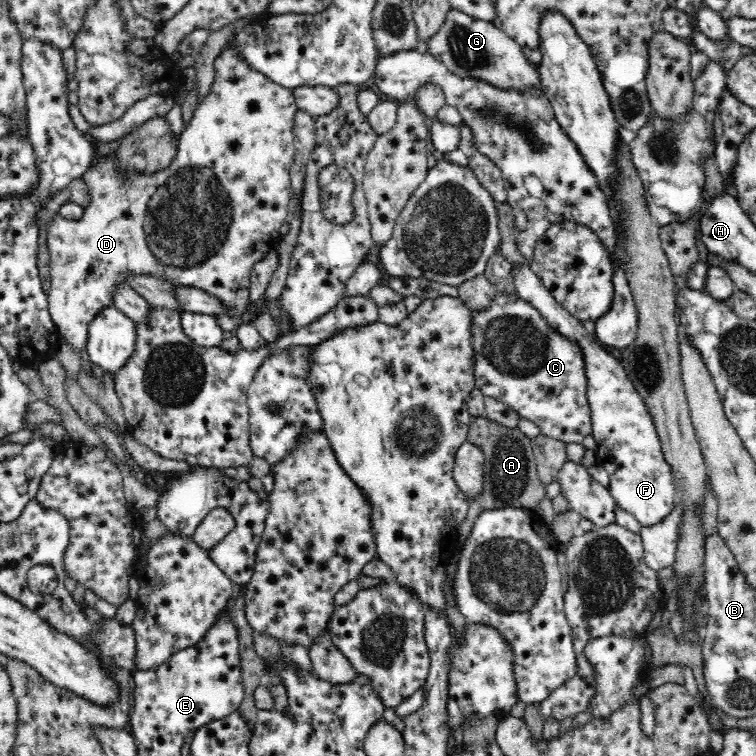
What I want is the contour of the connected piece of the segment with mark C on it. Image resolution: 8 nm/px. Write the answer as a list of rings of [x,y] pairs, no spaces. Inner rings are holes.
[[[499,294],[485,310],[474,313],[472,326],[475,386],[486,398],[508,404],[522,418],[531,420],[546,436],[563,443],[580,444],[592,432],[591,412],[587,402],[587,378],[581,346],[571,338],[559,334],[530,303],[517,295]]]

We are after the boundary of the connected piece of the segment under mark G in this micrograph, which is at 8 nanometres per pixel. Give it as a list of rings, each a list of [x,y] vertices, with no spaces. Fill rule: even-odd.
[[[451,8],[442,28],[428,41],[427,47],[435,60],[462,78],[484,80],[498,88],[524,90],[526,86],[535,86],[540,89],[539,71],[528,63],[520,45],[491,22],[468,16],[464,11]]]

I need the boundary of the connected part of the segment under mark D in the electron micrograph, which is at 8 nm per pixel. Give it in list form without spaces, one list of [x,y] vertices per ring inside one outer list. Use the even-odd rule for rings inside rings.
[[[224,48],[224,52],[215,60],[215,81],[212,83],[211,91],[197,104],[193,112],[192,120],[178,138],[177,150],[171,164],[164,170],[149,174],[138,175],[132,179],[122,179],[118,171],[118,163],[112,156],[98,158],[93,162],[91,169],[83,176],[83,181],[88,185],[91,196],[91,203],[84,207],[82,218],[77,221],[69,221],[59,214],[52,216],[46,228],[46,247],[49,251],[50,279],[48,290],[49,314],[54,322],[57,332],[62,341],[67,343],[74,350],[84,350],[86,338],[88,338],[88,326],[95,320],[96,314],[104,306],[112,305],[114,287],[123,283],[123,273],[148,274],[152,277],[160,277],[164,281],[170,281],[172,285],[184,285],[196,288],[210,294],[213,298],[220,299],[225,306],[225,314],[240,325],[251,320],[255,315],[257,304],[250,299],[250,284],[252,284],[252,270],[256,262],[261,262],[270,252],[278,249],[282,234],[280,226],[286,224],[288,218],[288,204],[292,198],[292,187],[290,182],[290,164],[296,152],[294,140],[294,120],[299,108],[293,95],[293,90],[272,82],[272,79],[265,77],[260,71],[252,69],[246,64],[246,60],[240,57],[237,52],[231,52]]]

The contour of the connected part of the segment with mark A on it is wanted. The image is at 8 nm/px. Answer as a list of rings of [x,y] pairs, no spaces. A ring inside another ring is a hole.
[[[472,418],[468,429],[467,441],[480,447],[484,453],[484,482],[478,496],[467,497],[469,502],[466,518],[457,526],[456,536],[462,546],[470,536],[476,518],[485,510],[496,510],[516,506],[521,509],[535,510],[545,497],[545,484],[537,473],[537,458],[534,452],[533,439],[524,435],[518,427],[508,428],[489,418]]]

